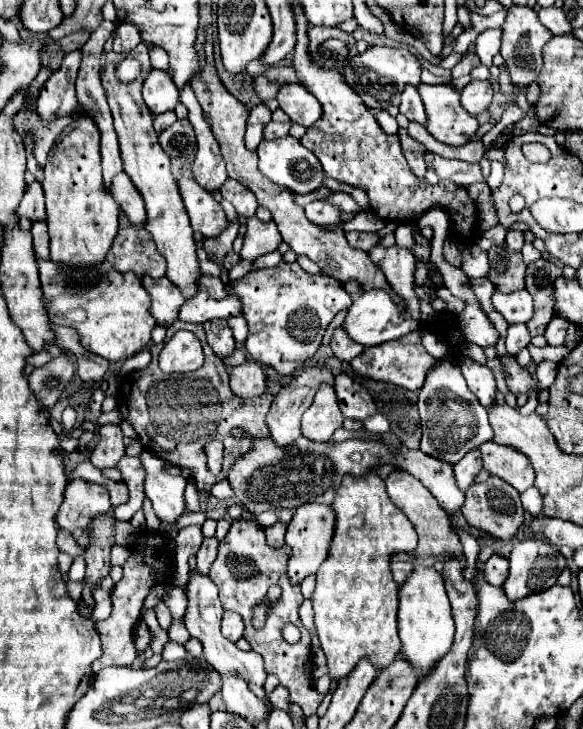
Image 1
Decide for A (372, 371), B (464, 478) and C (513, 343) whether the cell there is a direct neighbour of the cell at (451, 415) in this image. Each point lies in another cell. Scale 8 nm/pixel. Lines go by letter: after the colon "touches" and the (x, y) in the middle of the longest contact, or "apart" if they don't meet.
A: touches (427, 374)
B: touches (465, 454)
C: apart

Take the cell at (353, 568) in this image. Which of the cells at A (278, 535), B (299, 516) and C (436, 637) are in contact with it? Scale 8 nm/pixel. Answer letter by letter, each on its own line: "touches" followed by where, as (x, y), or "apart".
A: apart
B: touches (333, 533)
C: touches (397, 622)

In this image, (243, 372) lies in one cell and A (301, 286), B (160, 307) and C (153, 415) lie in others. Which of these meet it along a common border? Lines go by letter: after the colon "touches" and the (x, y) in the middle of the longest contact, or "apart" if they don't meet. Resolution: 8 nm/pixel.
A: touches (257, 362)
B: apart
C: touches (238, 395)

